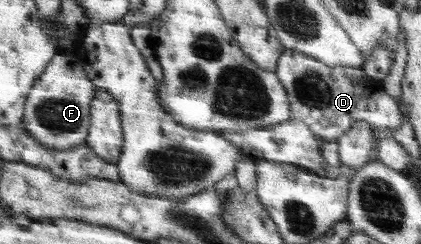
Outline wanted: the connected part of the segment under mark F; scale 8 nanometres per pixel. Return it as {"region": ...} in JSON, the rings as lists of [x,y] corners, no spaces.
{"region":[[[60,52],[29,95],[24,127],[49,148],[66,150],[86,144],[92,127],[92,103],[99,88],[87,74],[80,55]]]}

